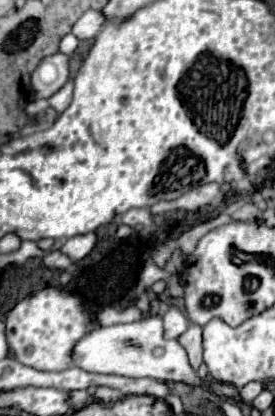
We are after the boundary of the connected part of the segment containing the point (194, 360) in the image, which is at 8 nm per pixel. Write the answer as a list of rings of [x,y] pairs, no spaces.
[[[191,324],[187,332],[179,336],[179,344],[187,350],[189,362],[197,370],[203,362],[203,328],[197,324]]]

